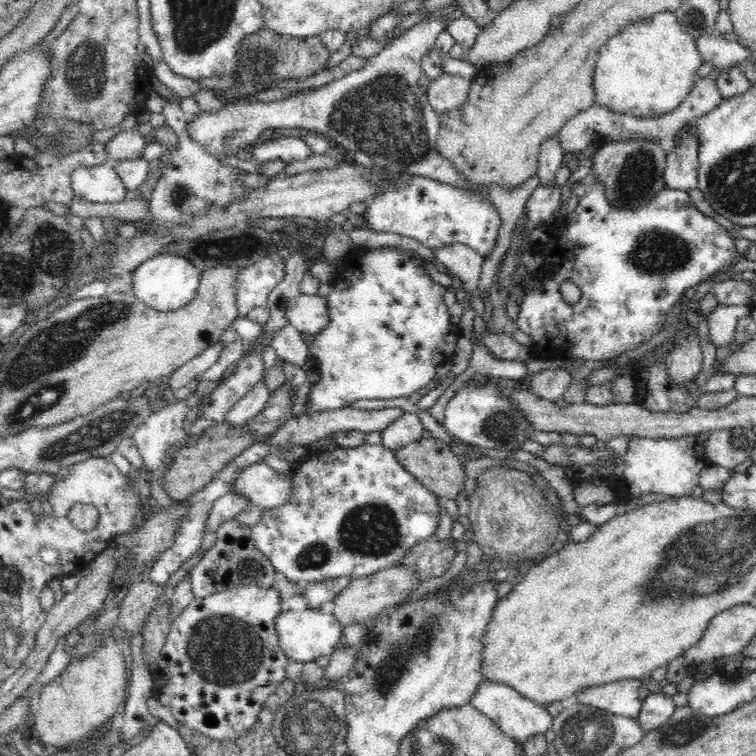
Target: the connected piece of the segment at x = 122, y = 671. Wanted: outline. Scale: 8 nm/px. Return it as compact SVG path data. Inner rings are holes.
M106 634L102 646L92 650L90 656L71 660L50 684L43 687L39 696L40 707L32 719L41 743L52 744L59 749L70 748L89 741L92 732L119 715L128 696L126 668L121 644L113 634Z

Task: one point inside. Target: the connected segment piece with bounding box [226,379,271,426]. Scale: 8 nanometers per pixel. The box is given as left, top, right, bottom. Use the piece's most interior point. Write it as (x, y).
(246, 408)

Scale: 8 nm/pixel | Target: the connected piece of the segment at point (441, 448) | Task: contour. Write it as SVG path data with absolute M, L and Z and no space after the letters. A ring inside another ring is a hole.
M436 437L422 438L394 452L402 467L440 500L455 500L465 488L465 468L458 456L452 452L451 446L442 440Z

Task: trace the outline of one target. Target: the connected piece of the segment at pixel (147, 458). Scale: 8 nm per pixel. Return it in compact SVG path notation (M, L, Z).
M179 394L173 403L154 413L134 432L140 455L144 461L144 470L154 472L166 459L164 454L186 438L183 430L184 419L188 412L186 394Z

